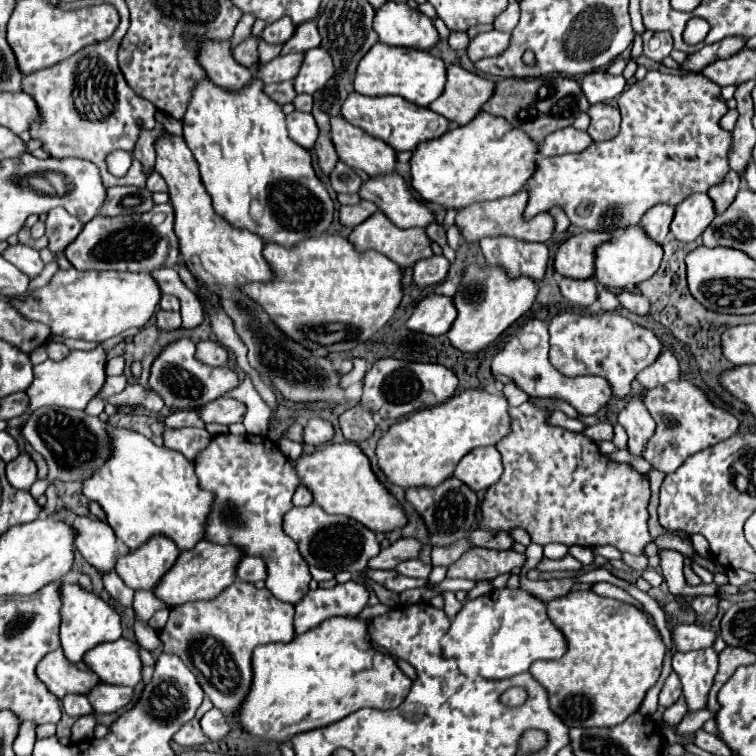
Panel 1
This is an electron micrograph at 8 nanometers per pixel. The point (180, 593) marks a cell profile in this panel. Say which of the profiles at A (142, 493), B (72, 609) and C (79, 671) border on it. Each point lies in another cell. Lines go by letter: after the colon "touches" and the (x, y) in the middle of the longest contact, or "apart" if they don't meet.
A: touches (193, 546)
B: apart
C: apart

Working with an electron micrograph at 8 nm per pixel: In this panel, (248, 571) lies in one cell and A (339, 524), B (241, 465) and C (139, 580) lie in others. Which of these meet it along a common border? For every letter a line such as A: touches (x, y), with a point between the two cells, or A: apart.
A: apart
B: touches (260, 560)
C: apart

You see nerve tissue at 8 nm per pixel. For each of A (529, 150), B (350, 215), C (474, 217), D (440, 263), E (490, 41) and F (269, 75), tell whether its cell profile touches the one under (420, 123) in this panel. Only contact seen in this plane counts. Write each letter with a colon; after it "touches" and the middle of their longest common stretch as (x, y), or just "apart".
A: touches (430, 139)
B: apart
C: apart
D: apart
E: apart
F: apart

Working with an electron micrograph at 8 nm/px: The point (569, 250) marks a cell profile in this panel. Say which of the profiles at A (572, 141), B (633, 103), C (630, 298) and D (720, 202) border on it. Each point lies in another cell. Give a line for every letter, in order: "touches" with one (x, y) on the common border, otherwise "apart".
A: apart
B: touches (597, 230)
C: apart
D: apart

